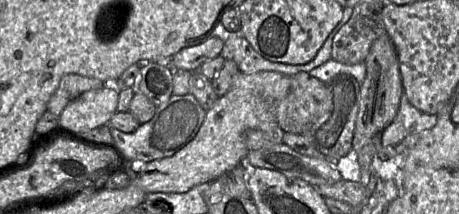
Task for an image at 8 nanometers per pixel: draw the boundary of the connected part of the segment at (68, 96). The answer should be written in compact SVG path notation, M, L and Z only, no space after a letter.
M66 74L61 78L58 88L51 96L47 110L59 116L70 101L85 91L102 88L103 85L103 81L97 78Z

